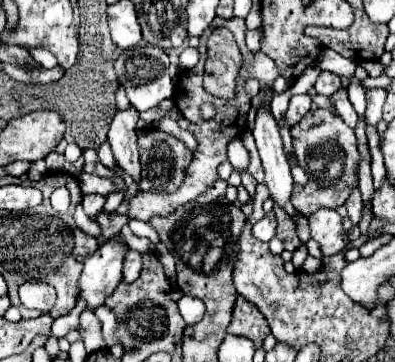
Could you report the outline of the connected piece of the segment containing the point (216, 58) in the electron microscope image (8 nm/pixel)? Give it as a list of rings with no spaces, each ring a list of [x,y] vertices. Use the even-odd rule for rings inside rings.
[[[225,27],[213,29],[207,41],[207,61],[203,73],[205,91],[215,97],[233,99],[242,63],[242,54],[232,33]]]

